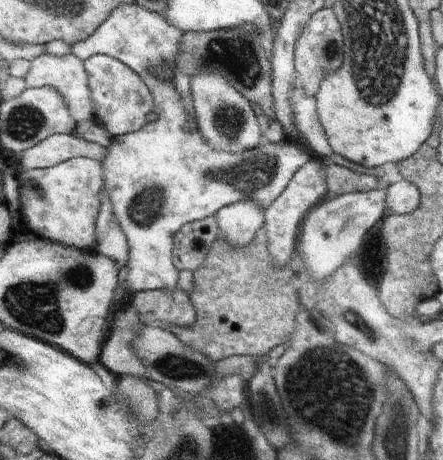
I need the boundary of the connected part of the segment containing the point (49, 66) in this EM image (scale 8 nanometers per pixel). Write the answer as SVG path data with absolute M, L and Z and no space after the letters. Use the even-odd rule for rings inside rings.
M44 53L30 61L30 69L25 77L26 88L40 88L50 86L66 100L66 106L70 108L70 116L74 122L93 119L96 121L92 100L90 100L90 88L88 88L88 76L84 72L83 61L70 53L66 56L52 56Z

